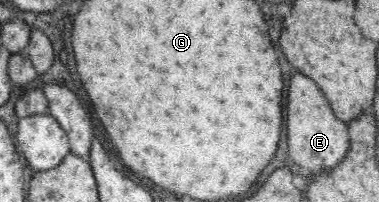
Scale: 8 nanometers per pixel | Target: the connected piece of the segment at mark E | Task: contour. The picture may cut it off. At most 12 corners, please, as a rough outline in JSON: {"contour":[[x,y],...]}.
{"contour":[[314,80],[288,88],[290,161],[304,174],[330,171],[351,142]]}

